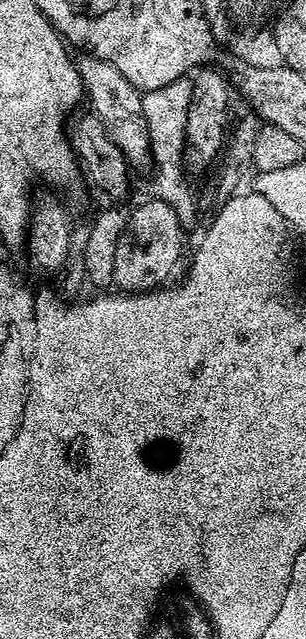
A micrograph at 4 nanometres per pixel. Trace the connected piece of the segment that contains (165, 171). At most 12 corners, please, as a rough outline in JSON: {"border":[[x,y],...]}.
{"border":[[192,84],[146,92],[155,191],[185,231],[197,199],[183,179]]}

